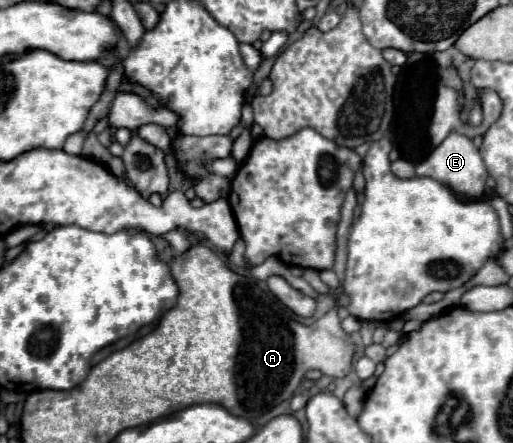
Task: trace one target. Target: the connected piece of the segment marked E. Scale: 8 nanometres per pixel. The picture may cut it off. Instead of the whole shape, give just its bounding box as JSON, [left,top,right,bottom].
[416,134,488,200]

